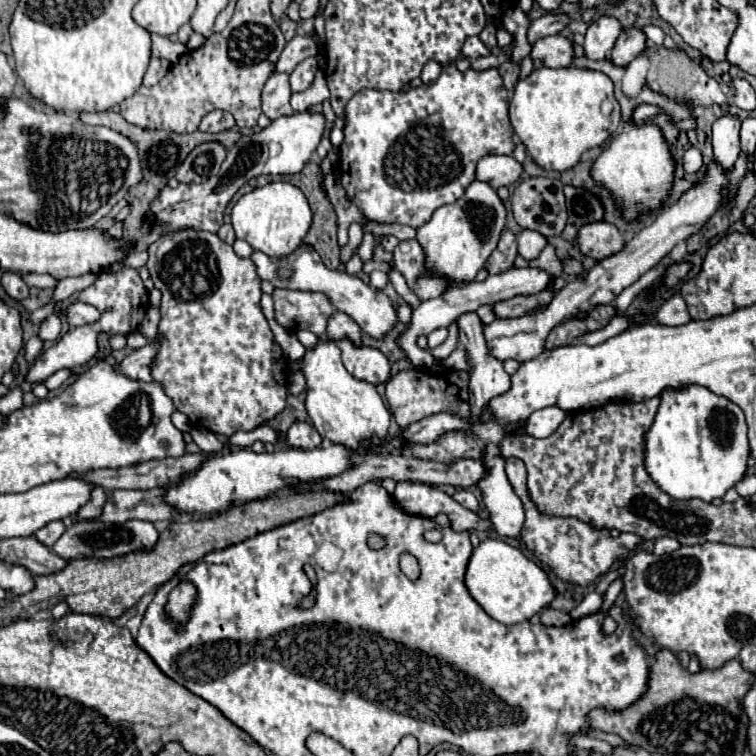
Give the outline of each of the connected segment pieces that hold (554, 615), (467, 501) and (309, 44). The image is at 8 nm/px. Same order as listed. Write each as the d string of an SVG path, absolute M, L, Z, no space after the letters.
M547 607L547 609L541 611L541 623L543 625L561 627L561 625L567 625L569 621L571 621L571 617L565 611L557 611L557 609L551 609L551 607Z
M457 491L455 495L453 495L453 499L457 501L457 503L461 503L465 509L471 509L473 513L477 513L479 511L479 503L477 503L477 497L471 493L471 491Z
M297 35L297 37L293 37L293 39L287 43L287 47L283 49L279 61L275 63L275 71L291 73L291 71L297 67L297 63L301 63L301 61L307 59L307 57L315 57L317 51L319 51L319 49L317 49L317 43L313 41L313 37L309 37L309 35L305 35L305 37Z

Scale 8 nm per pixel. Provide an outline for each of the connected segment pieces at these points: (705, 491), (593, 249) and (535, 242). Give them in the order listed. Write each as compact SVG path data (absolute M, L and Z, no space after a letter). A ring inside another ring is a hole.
M687 385L681 389L663 389L661 403L655 413L653 425L645 431L645 471L653 479L653 483L677 501L685 499L701 499L711 503L717 497L723 497L727 489L735 487L735 483L747 471L749 457L749 439L747 439L747 423L741 407L729 401L727 397L715 395L713 391L701 385Z
M597 221L593 225L583 225L577 233L577 245L583 255L601 261L625 245L619 229L607 221Z
M525 229L517 237L517 245L519 245L519 255L529 261L529 259L535 259L541 253L541 249L547 245L547 239L541 233L537 233L537 231Z

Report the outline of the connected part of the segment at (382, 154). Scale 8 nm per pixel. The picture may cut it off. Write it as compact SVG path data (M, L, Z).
M447 65L435 83L407 93L363 89L347 103L345 117L345 141L339 147L339 181L347 197L375 223L421 227L437 207L453 203L463 195L463 187L475 179L475 167L481 157L491 153L511 155L515 149L515 133L507 115L507 91L495 67L485 71L457 71L455 65Z

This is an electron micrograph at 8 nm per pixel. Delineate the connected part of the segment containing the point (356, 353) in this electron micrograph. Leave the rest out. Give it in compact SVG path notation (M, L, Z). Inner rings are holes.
M341 339L335 343L343 353L345 369L353 377L365 379L373 385L385 383L391 377L391 363L379 349L367 345L353 345L349 339Z

